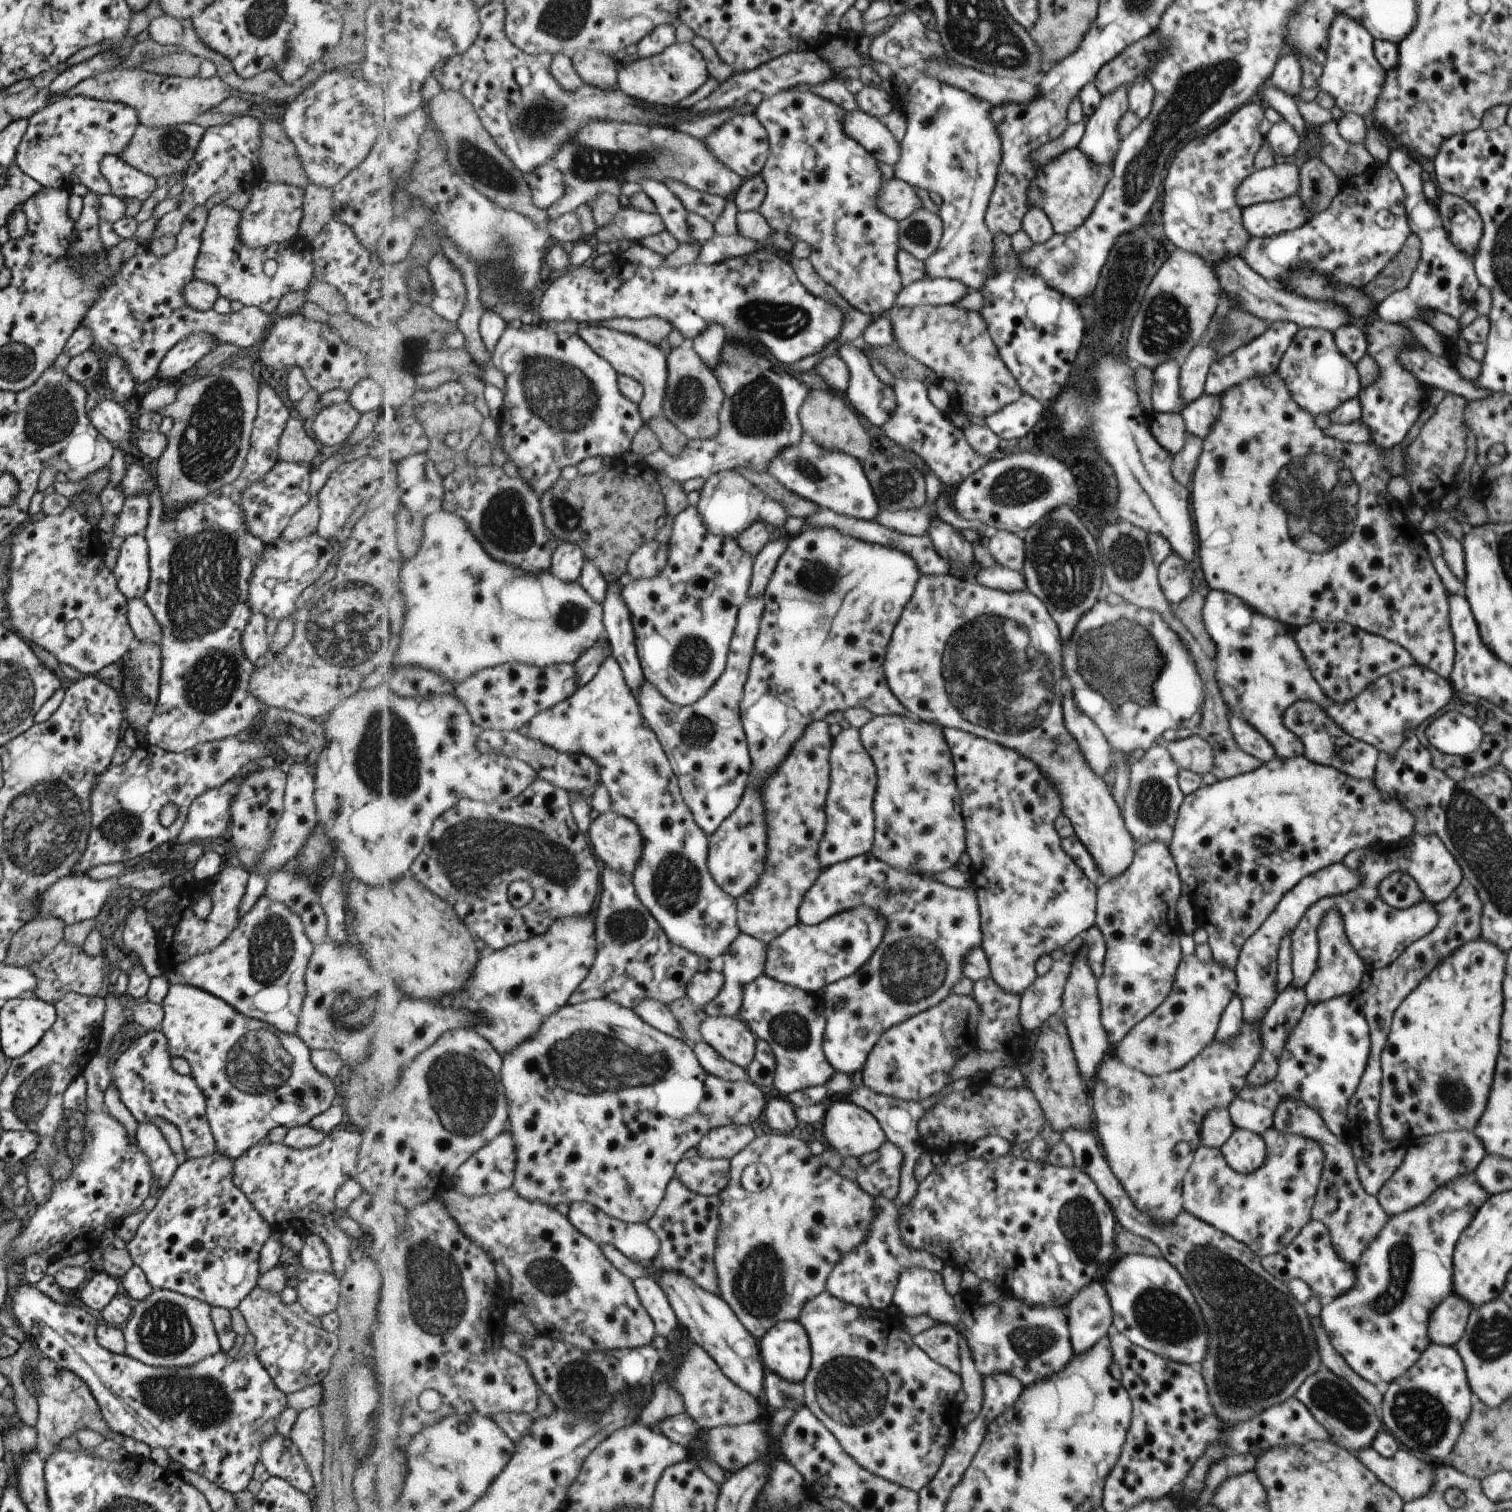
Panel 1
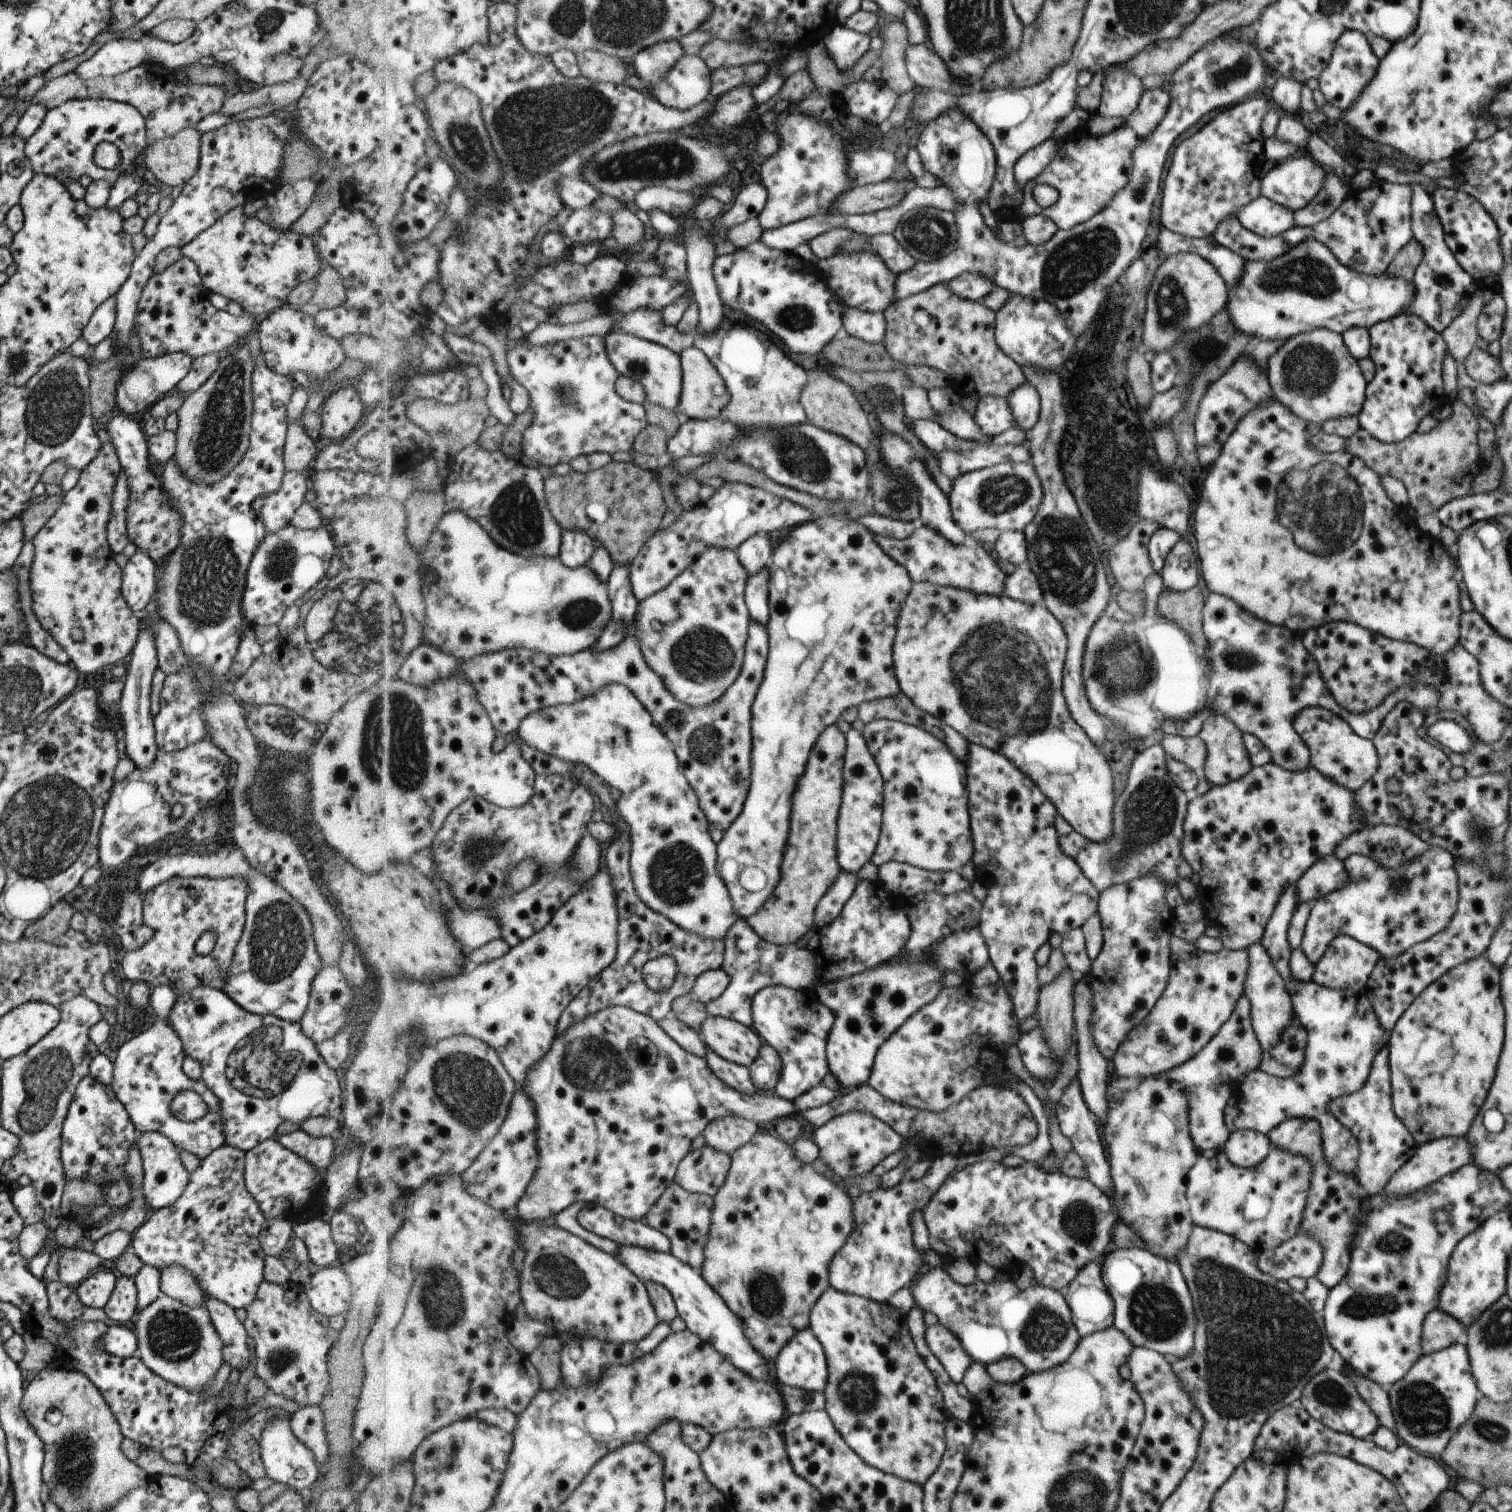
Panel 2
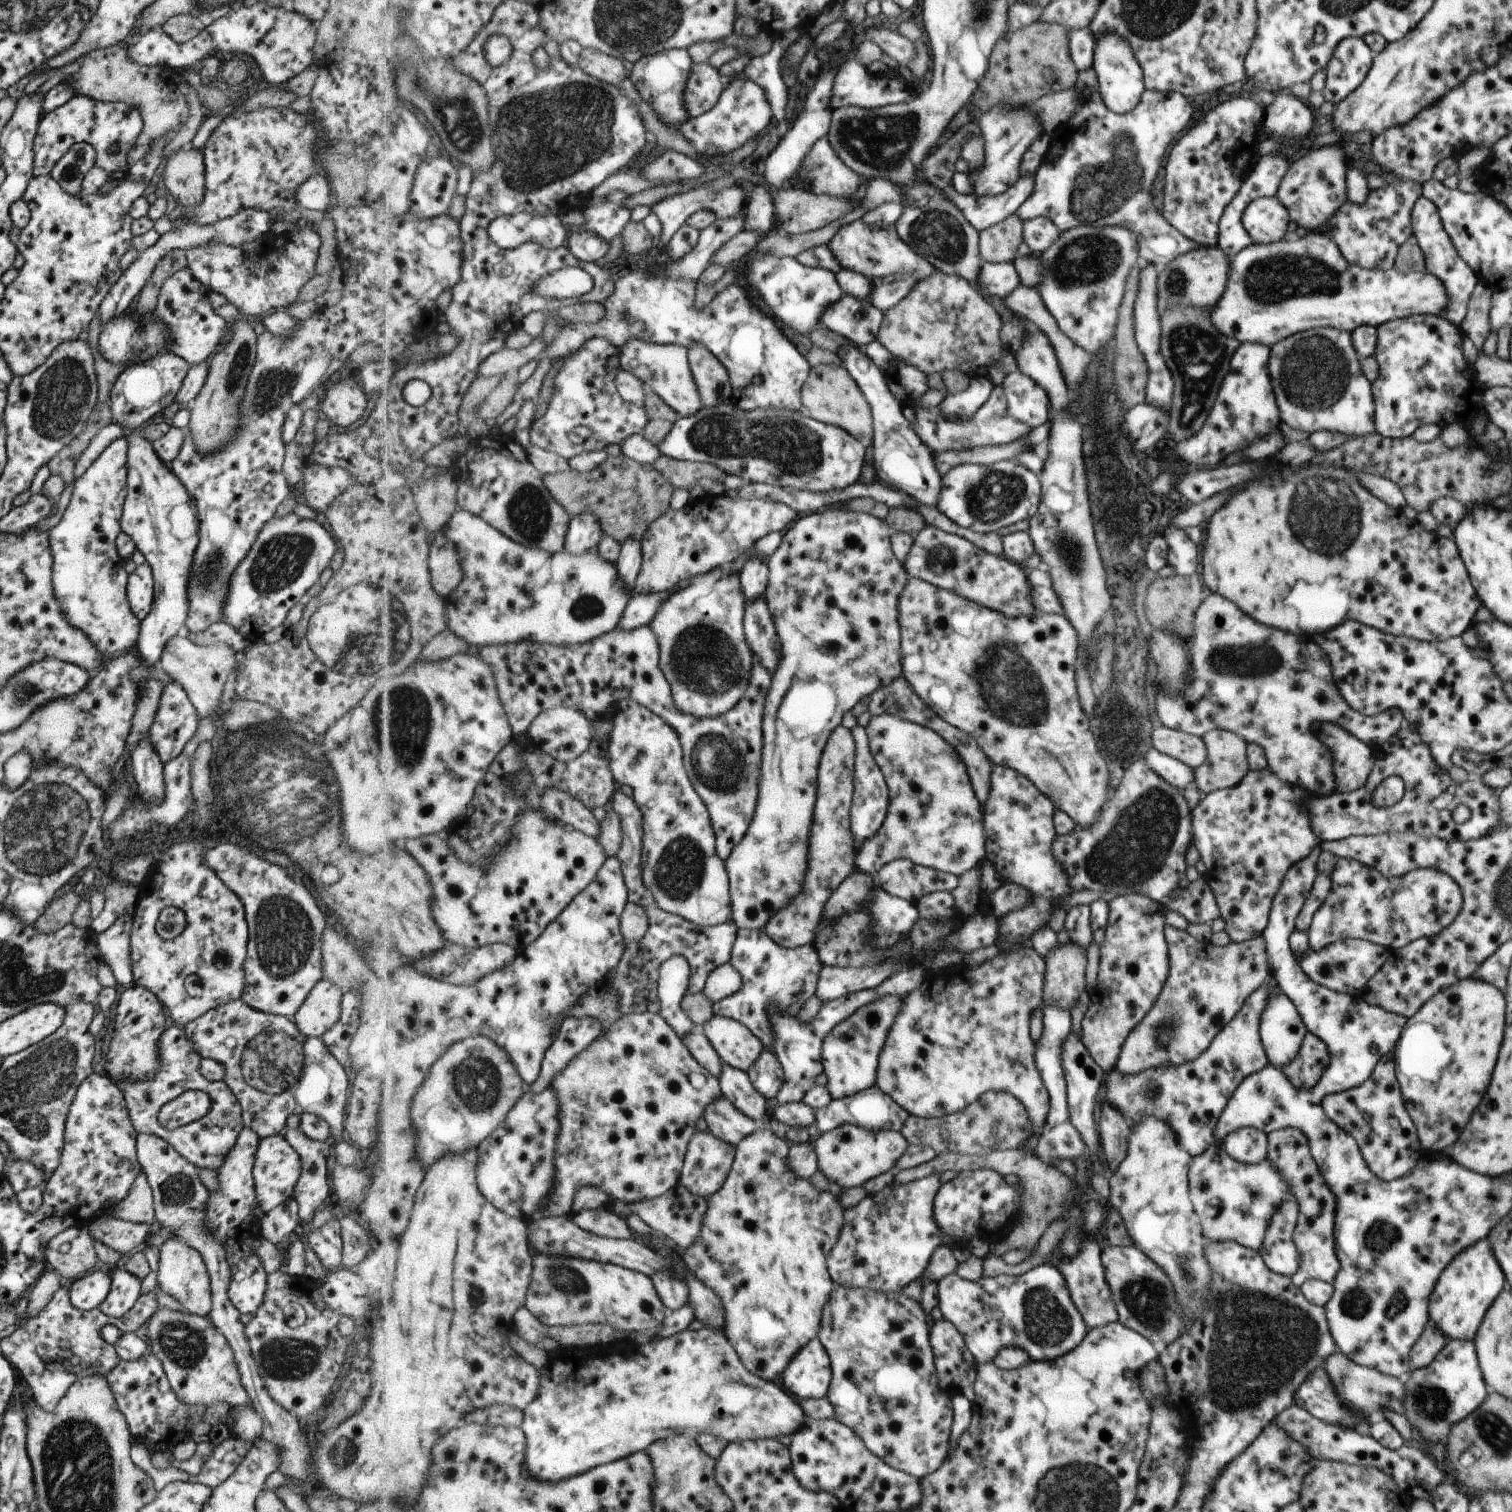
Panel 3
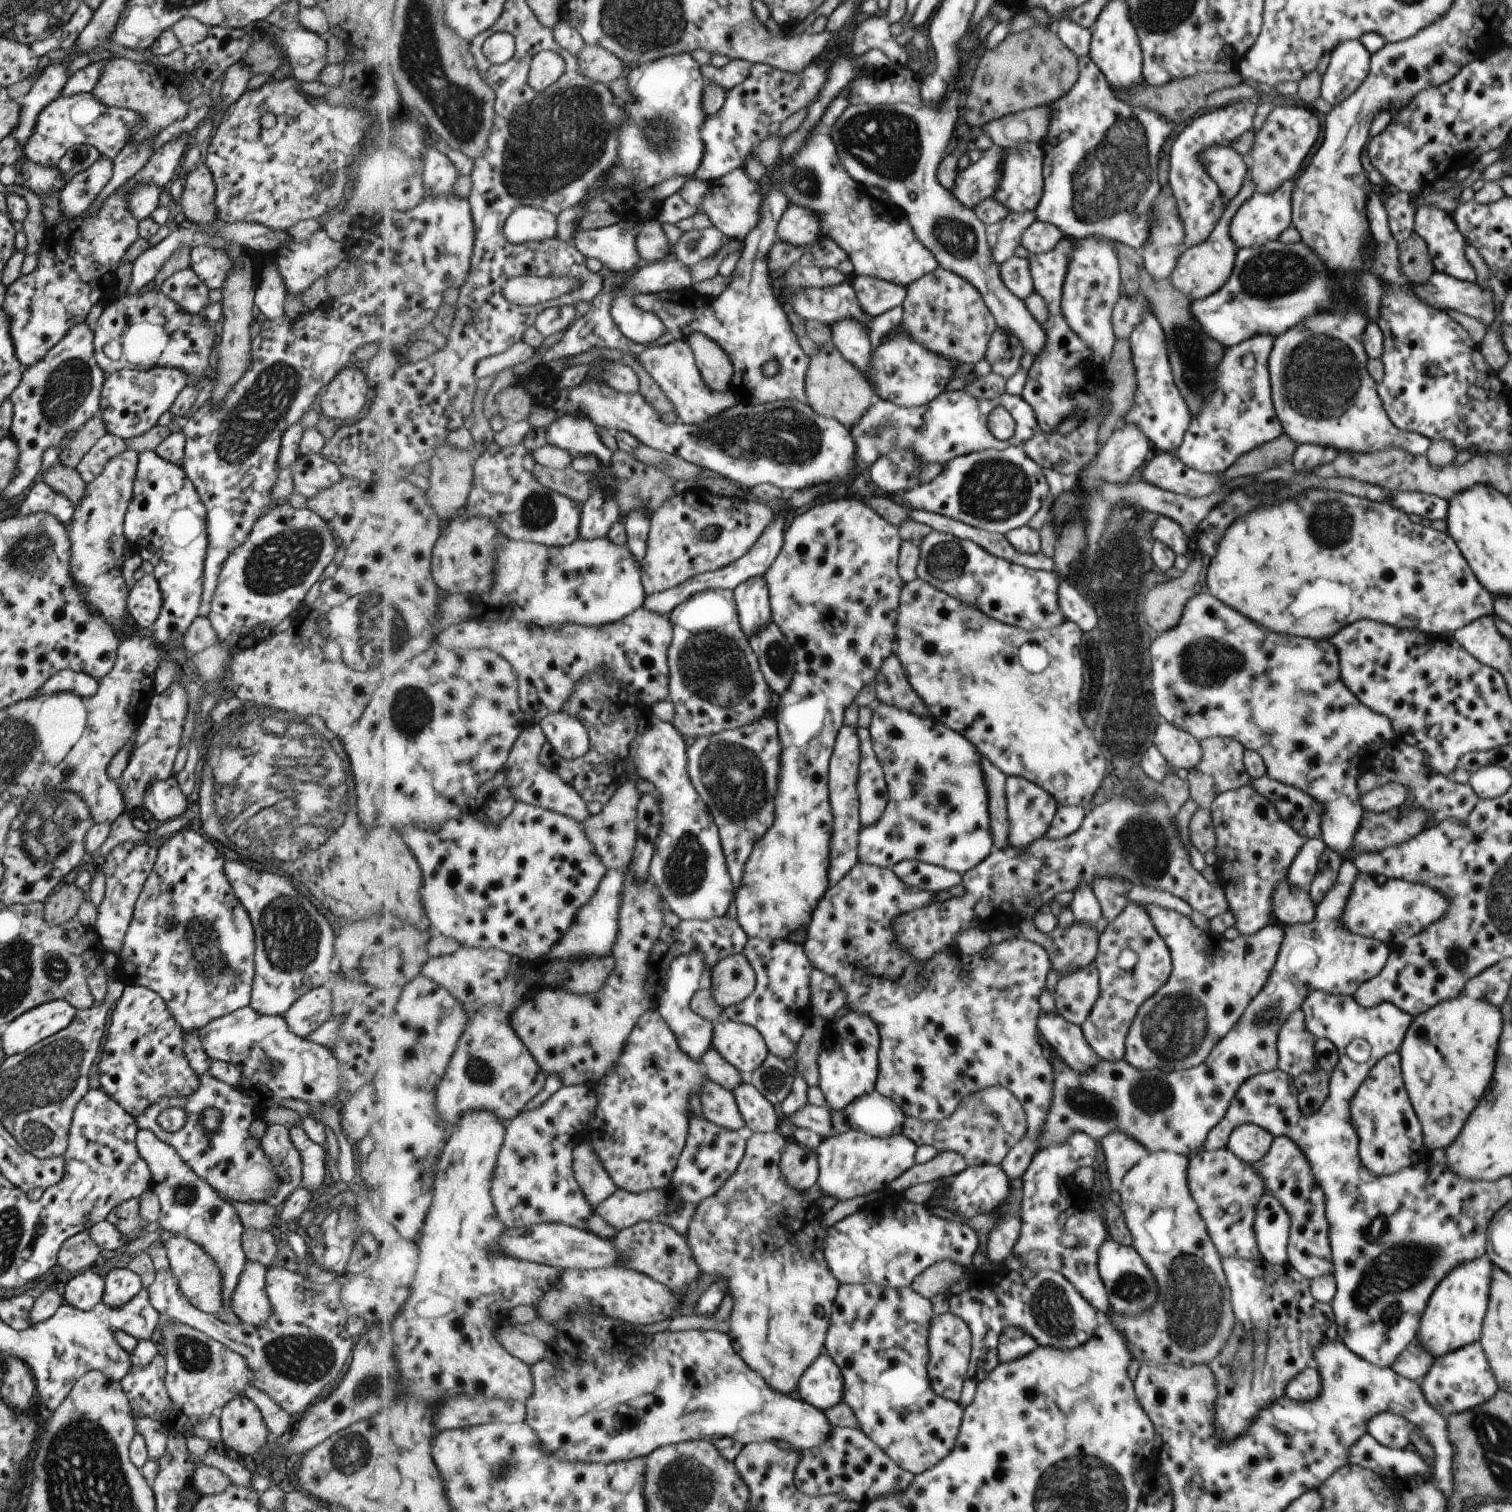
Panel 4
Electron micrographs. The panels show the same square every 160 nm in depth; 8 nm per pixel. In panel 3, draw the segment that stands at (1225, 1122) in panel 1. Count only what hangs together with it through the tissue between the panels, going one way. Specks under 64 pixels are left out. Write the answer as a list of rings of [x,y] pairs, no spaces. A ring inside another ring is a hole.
[[[1261,985],[1243,1001],[1235,1017],[1213,1037],[1209,1046],[1192,1061],[1181,1066],[1166,1066],[1147,1069],[1137,1074],[1121,1074],[1114,1066],[1104,1073],[1102,1082],[1103,1100],[1114,1106],[1128,1122],[1137,1123],[1142,1115],[1159,1117],[1173,1130],[1176,1141],[1188,1151],[1192,1157],[1200,1155],[1211,1145],[1217,1144],[1213,1138],[1213,1129],[1219,1115],[1227,1104],[1228,1098],[1233,1094],[1237,1085],[1250,1074],[1256,1073],[1268,1064],[1267,1053],[1260,1039],[1260,1014],[1264,1012],[1266,1002],[1269,1001],[1270,986]]]

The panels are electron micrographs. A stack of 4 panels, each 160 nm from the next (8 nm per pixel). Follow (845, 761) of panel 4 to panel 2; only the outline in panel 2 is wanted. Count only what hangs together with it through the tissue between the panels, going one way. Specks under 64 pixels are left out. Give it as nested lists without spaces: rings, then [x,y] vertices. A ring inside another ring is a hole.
[[[829,725],[824,733],[821,734],[813,752],[810,756],[809,764],[807,765],[806,773],[800,778],[798,782],[798,787],[796,793],[794,794],[794,805],[793,805],[793,814],[792,814],[792,829],[790,830],[790,841],[788,844],[788,849],[786,850],[784,861],[782,864],[782,874],[780,883],[777,885],[775,892],[770,896],[770,899],[765,903],[765,906],[762,906],[762,909],[754,914],[752,917],[749,917],[746,921],[753,927],[753,930],[757,931],[757,934],[761,935],[761,938],[768,940],[770,943],[777,943],[778,945],[790,945],[796,944],[799,942],[806,934],[809,934],[809,931],[812,931],[816,926],[816,908],[819,904],[819,901],[828,893],[828,890],[833,886],[833,883],[839,878],[841,874],[842,866],[840,865],[840,859],[838,858],[838,820],[840,817],[840,810],[842,807],[842,802],[844,800],[844,768],[845,768],[845,757],[848,752],[848,739],[844,731],[840,729],[840,726]]]

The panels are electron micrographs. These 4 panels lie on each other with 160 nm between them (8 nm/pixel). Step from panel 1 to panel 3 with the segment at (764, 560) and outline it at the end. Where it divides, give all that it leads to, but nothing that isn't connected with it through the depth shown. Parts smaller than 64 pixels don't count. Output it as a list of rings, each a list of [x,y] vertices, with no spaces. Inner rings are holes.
[[[765,595],[754,603],[746,604],[744,629],[754,656],[773,676],[783,658],[783,643]]]

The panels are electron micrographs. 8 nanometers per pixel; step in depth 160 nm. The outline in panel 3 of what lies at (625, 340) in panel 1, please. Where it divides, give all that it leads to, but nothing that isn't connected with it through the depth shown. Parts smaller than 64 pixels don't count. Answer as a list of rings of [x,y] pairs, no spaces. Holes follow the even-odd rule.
[[[635,339],[620,348],[620,363],[623,371],[635,373],[645,385],[651,385],[669,406],[683,417],[690,417],[699,413],[705,406],[692,373],[688,349],[677,343],[660,345]]]

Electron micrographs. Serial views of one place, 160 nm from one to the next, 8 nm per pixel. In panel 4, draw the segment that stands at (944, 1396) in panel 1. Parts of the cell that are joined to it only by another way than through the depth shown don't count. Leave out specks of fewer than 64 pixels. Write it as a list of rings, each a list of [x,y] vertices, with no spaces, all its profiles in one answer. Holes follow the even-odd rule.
[[[875,1283],[860,1284],[842,1284],[840,1286],[835,1309],[832,1314],[832,1325],[830,1326],[828,1337],[826,1338],[825,1350],[829,1355],[836,1359],[837,1364],[843,1371],[846,1383],[844,1392],[844,1401],[853,1409],[859,1421],[860,1428],[865,1434],[872,1438],[884,1451],[905,1470],[911,1471],[914,1475],[925,1472],[937,1466],[944,1458],[947,1458],[955,1448],[958,1437],[960,1436],[960,1428],[964,1420],[964,1407],[958,1402],[943,1398],[933,1390],[932,1379],[928,1373],[928,1362],[930,1361],[930,1348],[928,1340],[930,1330],[932,1328],[932,1320],[935,1317],[935,1310],[931,1300],[917,1292],[912,1286],[903,1289],[893,1287],[885,1287]]]

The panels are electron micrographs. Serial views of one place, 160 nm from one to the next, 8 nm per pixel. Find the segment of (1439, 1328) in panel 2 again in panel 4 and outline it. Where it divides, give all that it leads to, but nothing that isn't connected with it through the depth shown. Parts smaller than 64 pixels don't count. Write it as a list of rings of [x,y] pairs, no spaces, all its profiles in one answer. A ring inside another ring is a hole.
[[[1413,1341],[1401,1352],[1395,1364],[1390,1366],[1403,1378],[1419,1381],[1432,1366],[1434,1358],[1417,1342]]]

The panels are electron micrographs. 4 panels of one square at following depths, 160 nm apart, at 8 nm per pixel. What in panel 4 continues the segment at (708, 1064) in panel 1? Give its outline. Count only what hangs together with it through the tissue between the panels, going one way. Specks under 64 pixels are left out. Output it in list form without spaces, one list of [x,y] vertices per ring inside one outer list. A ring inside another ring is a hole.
[[[743,1083],[733,1092],[746,1122],[746,1134],[775,1133],[780,1122],[777,1110],[755,1085]]]

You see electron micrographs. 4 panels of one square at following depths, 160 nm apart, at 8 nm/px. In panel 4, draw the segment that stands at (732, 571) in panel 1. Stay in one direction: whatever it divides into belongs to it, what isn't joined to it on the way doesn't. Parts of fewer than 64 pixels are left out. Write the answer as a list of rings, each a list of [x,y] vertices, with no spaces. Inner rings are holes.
[[[711,589],[689,597],[671,613],[674,639],[668,650],[670,666],[670,698],[676,706],[673,724],[689,742],[697,737],[738,729],[761,721],[772,711],[777,721],[778,704],[773,700],[760,659],[743,630],[736,594],[731,589]]]

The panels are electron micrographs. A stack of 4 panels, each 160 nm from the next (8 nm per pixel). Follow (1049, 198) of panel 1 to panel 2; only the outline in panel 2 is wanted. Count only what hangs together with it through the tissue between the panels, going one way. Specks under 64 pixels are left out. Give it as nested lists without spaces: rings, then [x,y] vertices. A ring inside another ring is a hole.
[[[1165,88],[1144,89],[1135,110],[1122,116],[1123,123],[1109,133],[1100,136],[1088,135],[1085,131],[1085,120],[1081,128],[1057,140],[1055,154],[1045,170],[1024,188],[1024,200],[1020,206],[1022,219],[1042,214],[1052,219],[1059,230],[1067,230],[1099,213],[1114,194],[1128,184],[1132,150],[1157,126],[1169,103],[1170,96]],[[1044,184],[1052,186],[1057,193],[1055,204],[1045,208],[1039,206],[1033,198],[1033,188]]]

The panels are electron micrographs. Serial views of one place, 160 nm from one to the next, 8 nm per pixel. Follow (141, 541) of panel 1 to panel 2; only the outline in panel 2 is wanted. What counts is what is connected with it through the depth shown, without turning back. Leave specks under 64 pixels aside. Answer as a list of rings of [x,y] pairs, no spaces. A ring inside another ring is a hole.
[[[136,548],[121,571],[121,594],[134,614],[143,611],[154,596],[156,569],[149,555]]]

